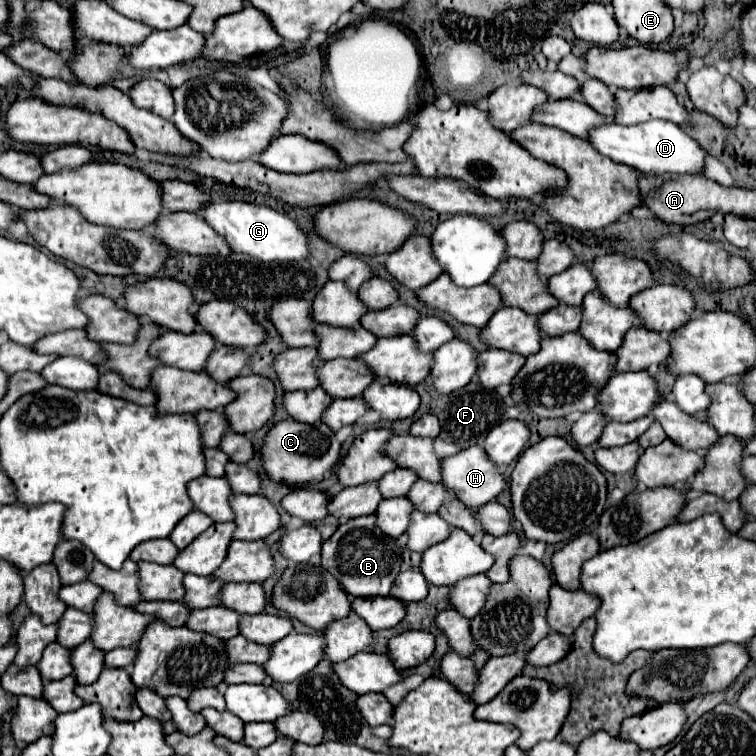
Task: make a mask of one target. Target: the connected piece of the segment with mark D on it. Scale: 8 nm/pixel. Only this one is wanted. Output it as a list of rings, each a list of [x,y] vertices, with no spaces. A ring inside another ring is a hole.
[[[649,120],[633,126],[623,124],[601,124],[597,128],[589,130],[587,142],[603,156],[611,158],[613,162],[627,164],[641,172],[673,172],[673,174],[699,174],[703,168],[705,150],[699,148],[699,144],[689,138],[677,124],[667,120]]]

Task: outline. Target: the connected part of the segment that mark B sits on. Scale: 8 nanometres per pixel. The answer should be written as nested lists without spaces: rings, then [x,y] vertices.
[[[375,514],[351,518],[323,542],[323,568],[327,568],[351,596],[387,596],[397,574],[401,572],[407,536],[391,538],[375,526],[375,520]]]

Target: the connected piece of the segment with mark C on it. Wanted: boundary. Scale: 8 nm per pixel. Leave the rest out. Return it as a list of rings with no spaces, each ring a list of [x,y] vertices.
[[[293,418],[277,422],[261,448],[263,468],[271,480],[285,482],[289,486],[315,486],[325,478],[327,472],[333,470],[341,460],[341,442],[335,438],[335,432],[319,422],[319,424],[303,424]]]

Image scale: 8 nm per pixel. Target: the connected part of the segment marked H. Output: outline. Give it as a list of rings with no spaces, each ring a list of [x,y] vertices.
[[[471,446],[455,456],[445,458],[443,460],[443,484],[451,488],[457,494],[457,498],[465,502],[467,506],[483,506],[491,502],[493,498],[497,498],[507,488],[505,476],[499,472],[497,464],[487,456],[487,452],[481,446]]]

